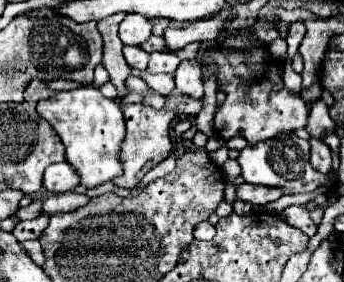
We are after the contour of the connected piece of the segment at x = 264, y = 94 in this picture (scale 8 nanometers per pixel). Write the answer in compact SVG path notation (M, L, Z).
M260 44L260 48L256 46L252 52L242 50L242 52L228 52L228 54L224 54L222 48L216 48L214 58L210 62L210 70L206 74L202 74L202 78L208 78L208 76L214 76L218 90L222 90L226 94L226 100L214 112L214 130L222 140L242 136L248 140L248 144L256 144L256 142L268 140L280 132L292 132L292 130L304 128L308 122L308 108L306 108L304 100L300 98L300 94L296 94L284 86L282 62L278 62L274 56L270 56L266 44Z

